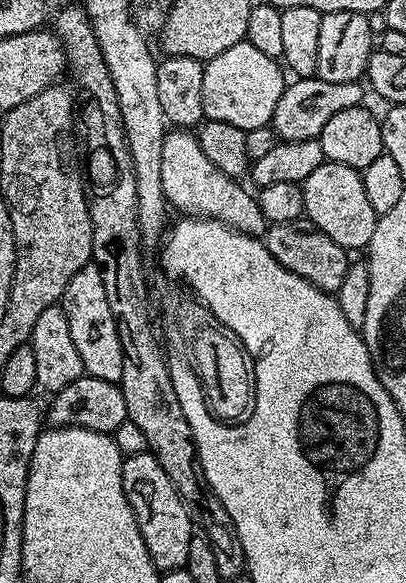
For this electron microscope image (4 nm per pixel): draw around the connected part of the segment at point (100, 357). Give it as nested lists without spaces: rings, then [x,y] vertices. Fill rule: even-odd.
[[[92,262],[85,264],[83,270],[79,270],[71,282],[67,282],[67,290],[61,295],[59,303],[69,319],[75,350],[79,350],[79,358],[83,358],[84,375],[120,384],[123,378],[123,346],[119,342],[115,318],[111,318],[111,305],[107,303],[99,266]]]

